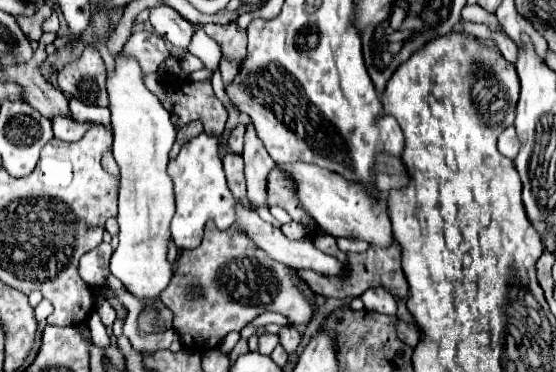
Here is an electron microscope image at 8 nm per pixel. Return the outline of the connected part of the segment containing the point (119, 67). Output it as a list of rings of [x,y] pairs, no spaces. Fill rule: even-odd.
[[[116,53],[114,61],[114,71],[106,73],[106,89],[110,99],[108,109],[112,113],[114,159],[120,167],[122,179],[118,199],[120,233],[118,247],[110,259],[110,271],[132,295],[146,299],[146,307],[138,317],[138,327],[144,333],[152,333],[156,321],[152,303],[172,279],[172,265],[166,259],[166,251],[170,241],[170,219],[174,215],[174,193],[166,165],[176,139],[176,127],[160,99],[144,85],[144,73],[138,61],[124,53]]]

